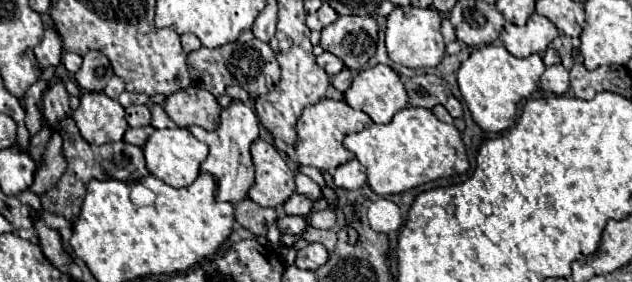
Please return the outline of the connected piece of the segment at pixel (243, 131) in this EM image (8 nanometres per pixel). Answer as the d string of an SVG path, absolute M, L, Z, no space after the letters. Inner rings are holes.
M233 100L227 108L221 110L219 126L213 132L201 130L199 126L191 126L189 130L197 140L209 146L209 156L201 164L201 172L213 174L217 178L217 184L219 184L217 198L221 202L233 202L233 204L243 200L247 196L247 190L253 184L253 174L255 174L251 154L249 154L249 146L259 138L259 120L255 112L249 106L245 106L241 100Z

